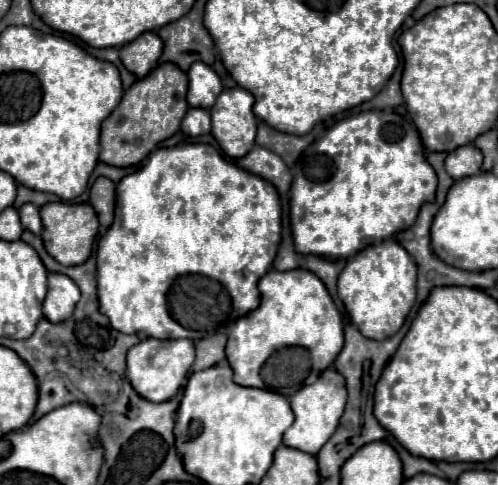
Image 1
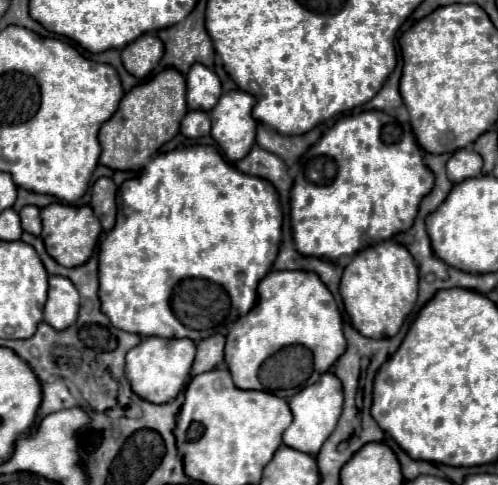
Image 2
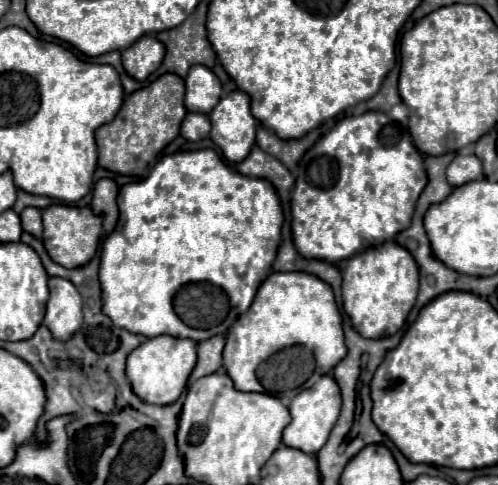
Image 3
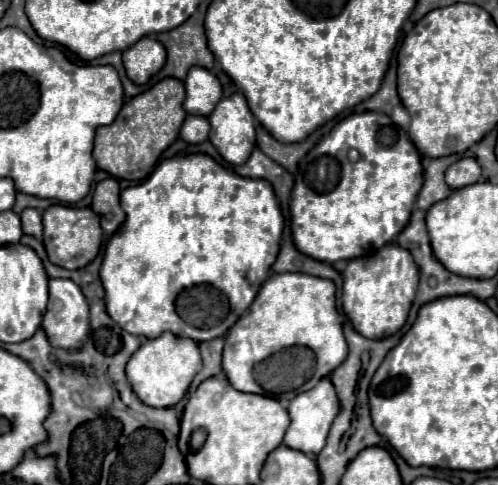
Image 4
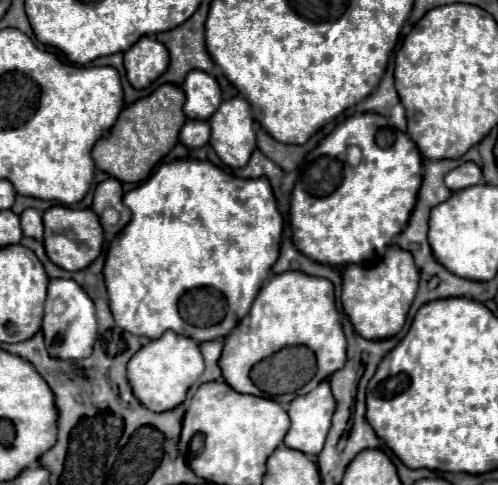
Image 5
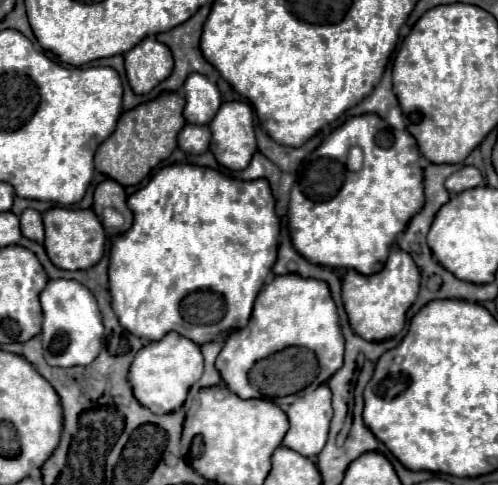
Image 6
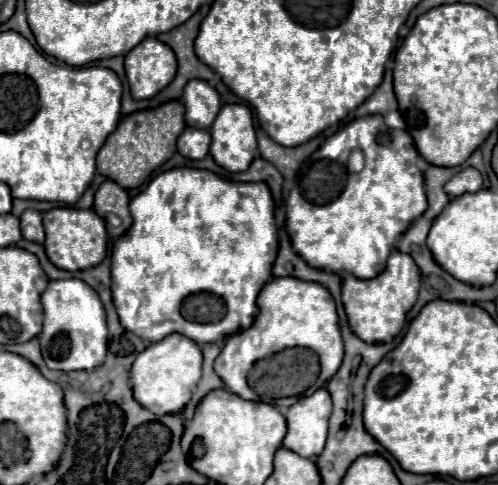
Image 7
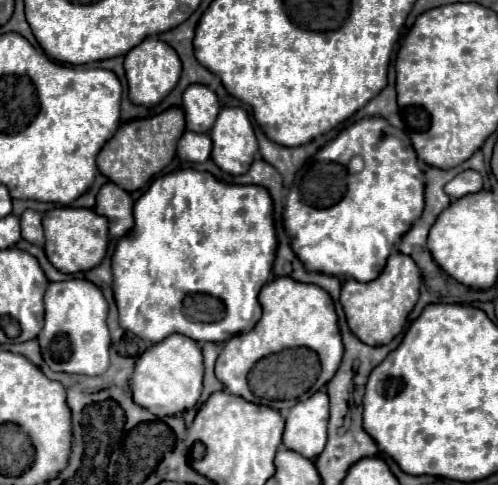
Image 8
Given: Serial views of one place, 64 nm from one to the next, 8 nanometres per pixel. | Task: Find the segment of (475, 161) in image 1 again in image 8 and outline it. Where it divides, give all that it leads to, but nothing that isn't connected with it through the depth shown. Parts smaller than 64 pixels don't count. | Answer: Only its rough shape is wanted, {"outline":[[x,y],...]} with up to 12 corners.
{"outline":[[464,170],[444,190],[452,200],[482,190],[482,176]]}

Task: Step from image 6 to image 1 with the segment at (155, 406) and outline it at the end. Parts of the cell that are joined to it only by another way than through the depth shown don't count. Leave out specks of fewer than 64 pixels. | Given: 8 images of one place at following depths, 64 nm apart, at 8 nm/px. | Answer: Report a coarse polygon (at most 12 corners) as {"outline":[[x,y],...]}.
{"outline":[[144,338],[128,350],[126,378],[150,402],[188,380],[192,340]]}

